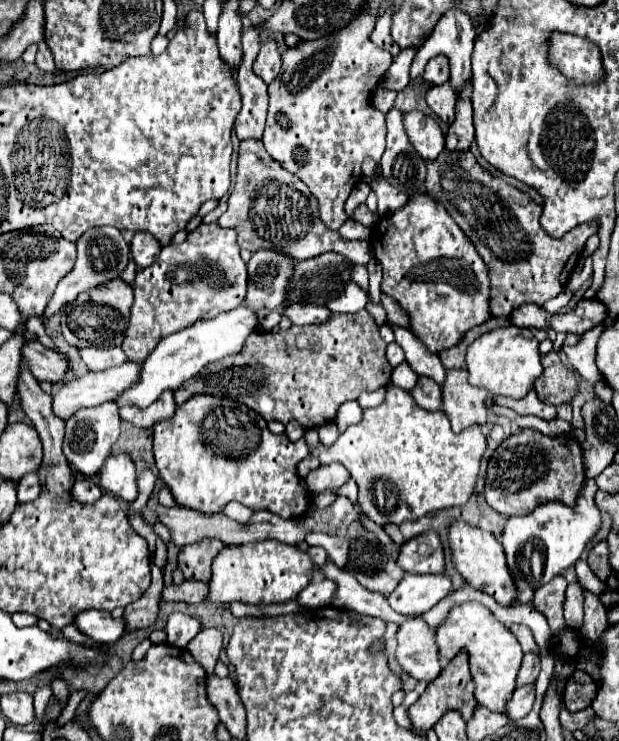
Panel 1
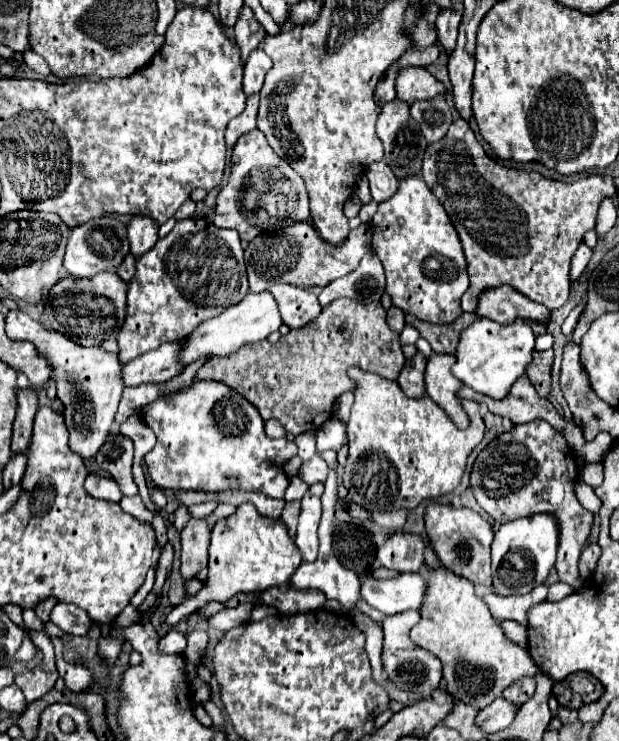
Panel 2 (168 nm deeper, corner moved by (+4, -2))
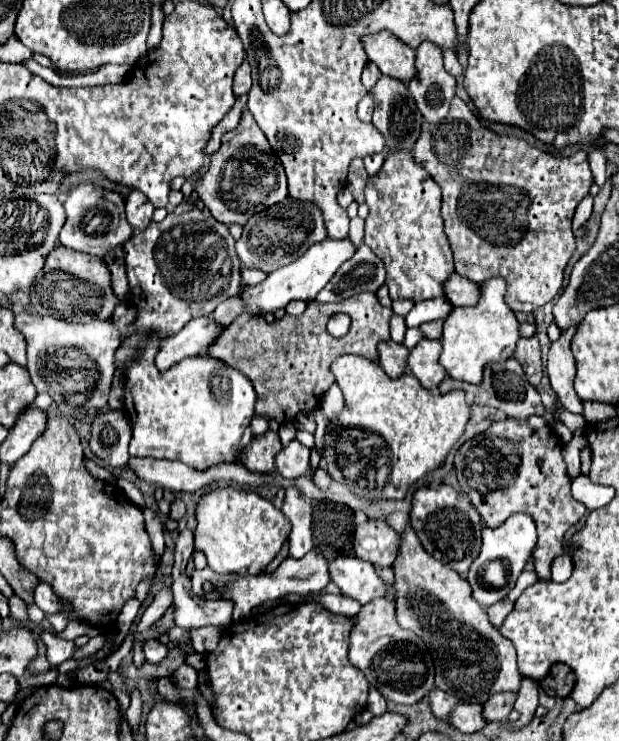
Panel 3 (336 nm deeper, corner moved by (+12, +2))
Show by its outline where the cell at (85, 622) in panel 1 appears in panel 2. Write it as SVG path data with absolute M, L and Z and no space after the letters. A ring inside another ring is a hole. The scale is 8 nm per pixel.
M56 604L52 614L50 614L50 620L62 632L68 632L68 634L74 634L74 636L86 636L86 632L92 626L88 614L74 604Z

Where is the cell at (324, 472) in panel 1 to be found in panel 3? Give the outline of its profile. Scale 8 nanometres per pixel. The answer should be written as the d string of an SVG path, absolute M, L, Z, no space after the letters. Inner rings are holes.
M292 440L288 446L284 446L284 452L276 456L276 470L284 478L300 478L310 468L310 450L302 446L298 440Z

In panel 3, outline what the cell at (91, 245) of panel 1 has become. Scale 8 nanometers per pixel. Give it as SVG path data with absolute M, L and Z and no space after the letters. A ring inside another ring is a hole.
M80 184L68 192L64 208L66 224L60 232L60 244L74 252L104 258L110 250L114 250L118 244L124 244L132 236L132 226L126 224L124 200L120 194L102 192L102 188L94 184Z

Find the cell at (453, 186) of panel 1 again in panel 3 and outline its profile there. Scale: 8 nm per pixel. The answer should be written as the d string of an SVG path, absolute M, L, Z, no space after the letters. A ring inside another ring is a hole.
M454 98L446 120L440 124L422 124L422 134L414 144L412 156L442 188L442 218L454 252L456 274L474 282L486 282L496 276L504 278L504 300L514 312L528 314L548 304L560 292L564 270L576 250L572 234L576 206L594 184L586 154L578 152L572 158L556 158L524 140L498 138L480 126L474 112L460 98Z

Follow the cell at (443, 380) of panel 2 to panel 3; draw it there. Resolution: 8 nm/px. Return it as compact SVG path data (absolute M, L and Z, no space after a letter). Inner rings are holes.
M422 338L408 356L408 368L410 372L424 384L426 390L436 392L438 384L446 378L444 368L440 368L440 342Z

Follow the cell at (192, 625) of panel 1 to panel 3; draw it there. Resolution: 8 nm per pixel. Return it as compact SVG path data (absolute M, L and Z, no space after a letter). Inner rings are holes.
M148 640L144 644L144 654L146 654L146 660L152 662L152 664L158 664L160 660L164 660L168 656L168 646L164 646L160 640Z

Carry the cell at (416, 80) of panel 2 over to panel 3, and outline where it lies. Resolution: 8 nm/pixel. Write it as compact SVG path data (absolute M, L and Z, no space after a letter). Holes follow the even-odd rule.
M378 32L376 36L364 38L364 50L382 74L410 82L416 78L416 54L406 44L400 44L390 32Z

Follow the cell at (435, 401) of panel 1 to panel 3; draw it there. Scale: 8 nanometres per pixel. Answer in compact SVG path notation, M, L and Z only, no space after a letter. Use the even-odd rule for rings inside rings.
M384 342L380 344L380 360L378 364L384 368L384 372L390 378L400 378L406 372L406 360L408 360L410 350L402 344L396 342Z

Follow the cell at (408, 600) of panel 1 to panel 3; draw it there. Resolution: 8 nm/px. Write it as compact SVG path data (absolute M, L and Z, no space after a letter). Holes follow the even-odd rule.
M340 556L330 562L332 582L342 590L344 596L368 604L376 598L394 598L396 590L390 588L374 570L372 564L356 556Z

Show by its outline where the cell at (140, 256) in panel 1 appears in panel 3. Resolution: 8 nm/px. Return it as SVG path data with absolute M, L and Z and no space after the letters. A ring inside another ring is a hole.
M130 192L130 196L126 198L128 224L134 230L142 232L152 222L152 214L154 214L154 206L148 202L148 198L142 192Z

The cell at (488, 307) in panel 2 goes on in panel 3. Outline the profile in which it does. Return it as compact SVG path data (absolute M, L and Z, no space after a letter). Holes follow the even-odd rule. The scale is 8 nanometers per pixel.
M452 274L446 284L446 298L452 306L474 306L480 300L480 284Z

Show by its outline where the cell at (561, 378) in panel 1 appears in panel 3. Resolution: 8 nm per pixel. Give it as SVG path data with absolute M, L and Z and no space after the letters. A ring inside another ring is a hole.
M520 338L518 340L518 348L514 358L518 362L522 362L522 368L530 380L532 386L540 384L542 378L542 362L540 362L540 344L538 338Z

